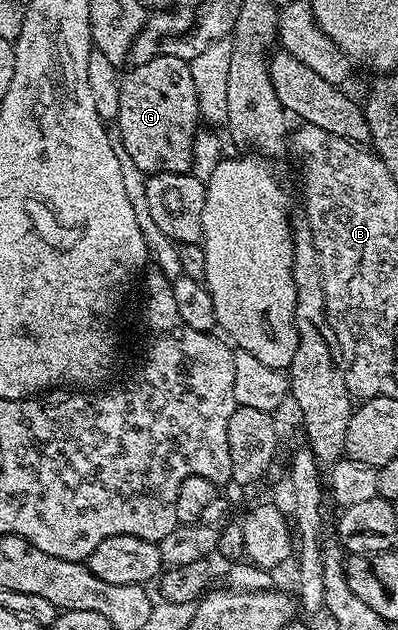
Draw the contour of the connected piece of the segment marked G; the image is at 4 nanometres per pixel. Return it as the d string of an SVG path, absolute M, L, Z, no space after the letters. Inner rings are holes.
M162 55L153 57L153 61L145 61L145 65L131 67L122 76L119 88L121 89L121 105L117 126L119 136L133 157L134 164L147 175L157 173L188 174L193 161L193 141L196 131L200 130L201 120L197 105L197 89L193 89L193 73L188 60Z

